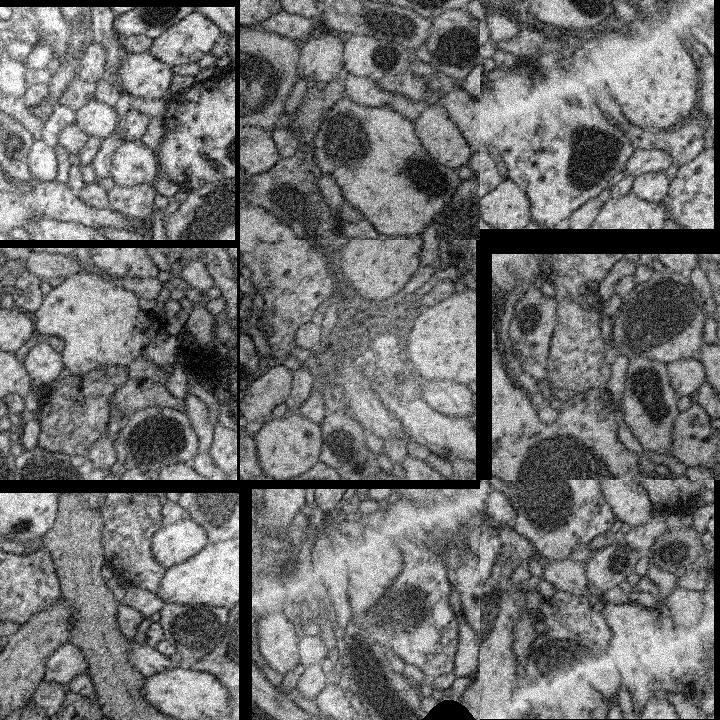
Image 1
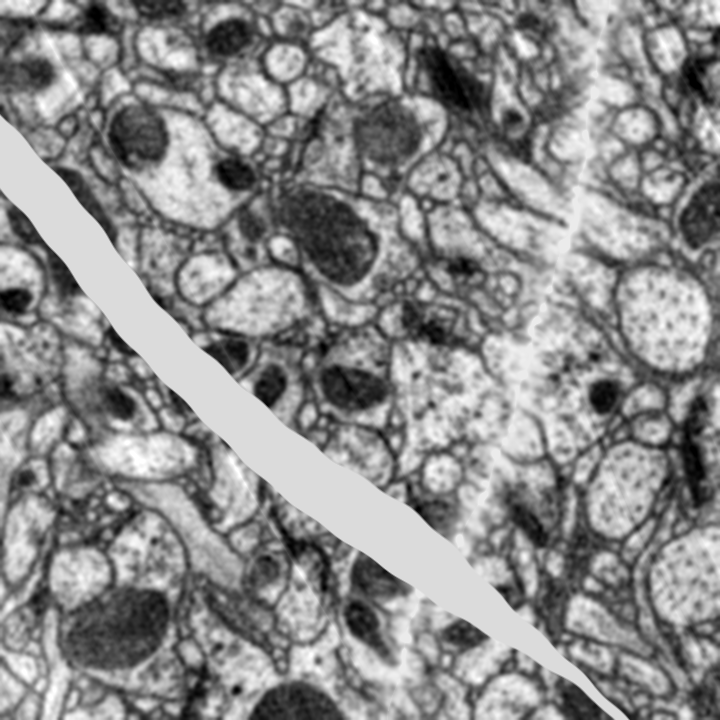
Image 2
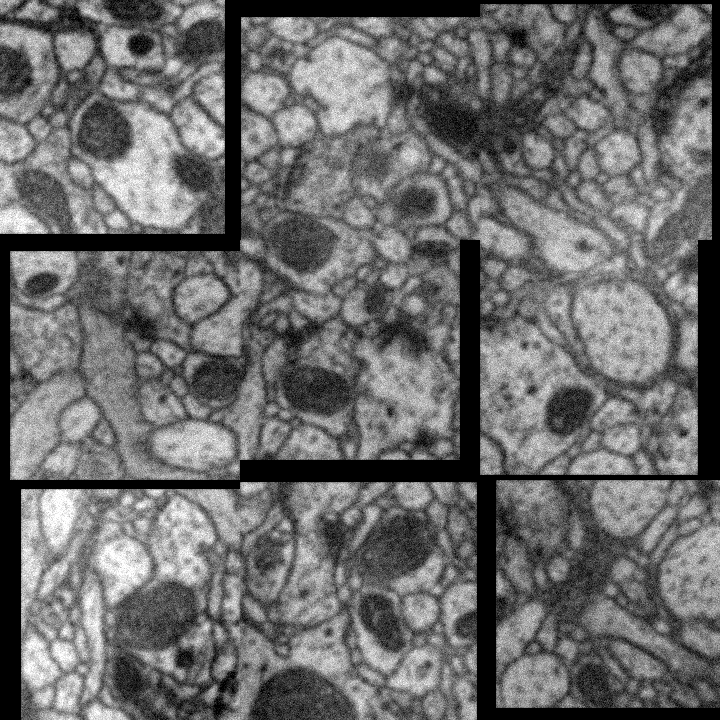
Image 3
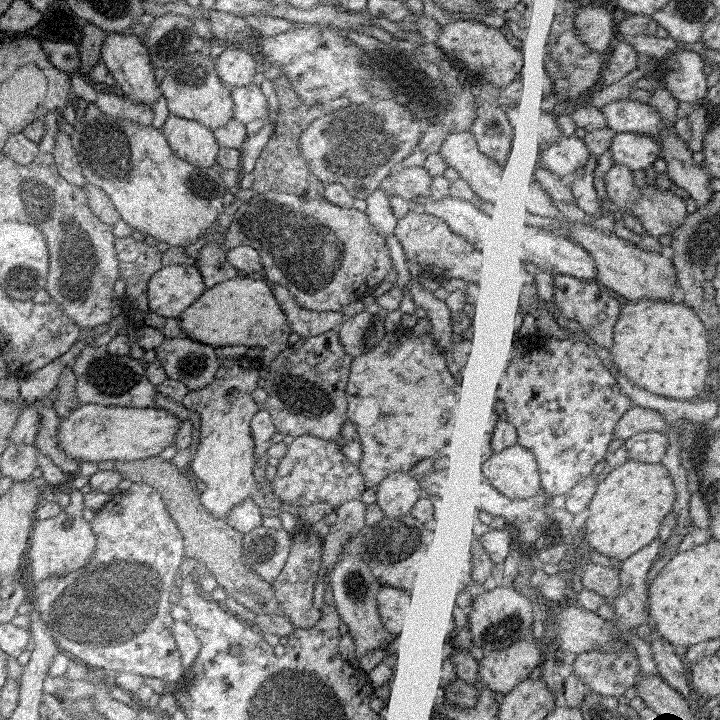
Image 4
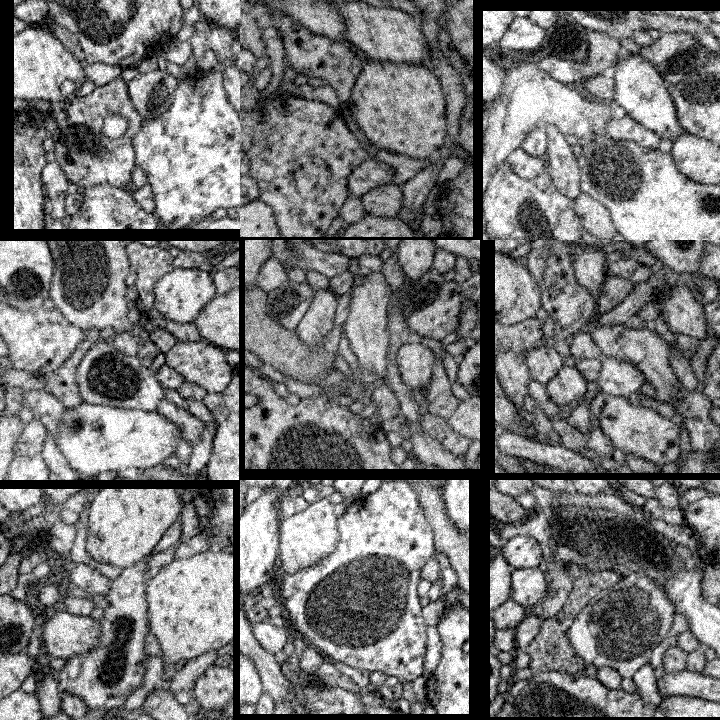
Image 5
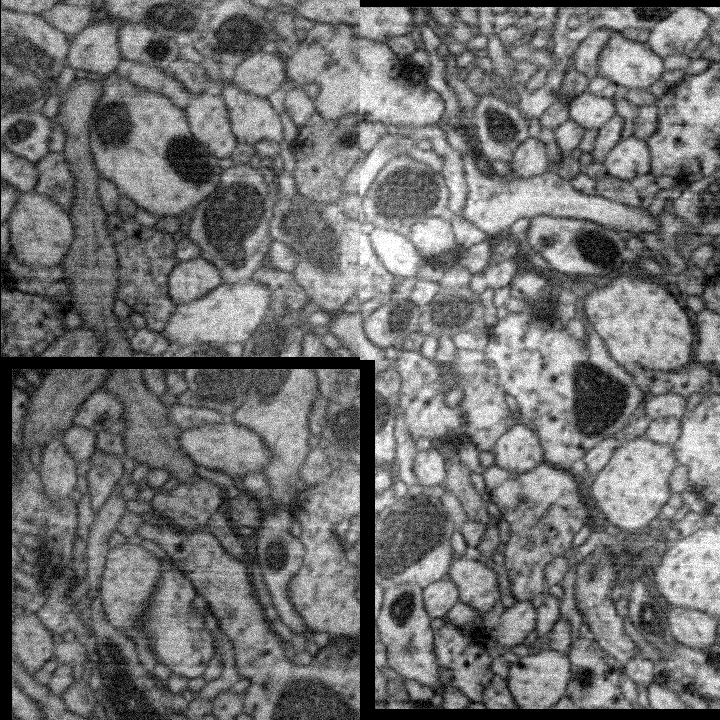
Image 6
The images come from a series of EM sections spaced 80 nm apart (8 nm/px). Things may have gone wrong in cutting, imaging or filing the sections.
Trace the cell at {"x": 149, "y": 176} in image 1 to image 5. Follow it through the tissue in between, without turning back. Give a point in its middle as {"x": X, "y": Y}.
{"x": 620, "y": 378}

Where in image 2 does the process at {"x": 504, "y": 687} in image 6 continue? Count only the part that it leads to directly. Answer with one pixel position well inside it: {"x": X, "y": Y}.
{"x": 457, "y": 712}

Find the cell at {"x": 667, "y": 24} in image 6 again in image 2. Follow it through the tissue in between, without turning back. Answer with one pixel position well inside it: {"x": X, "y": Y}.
{"x": 712, "y": 8}

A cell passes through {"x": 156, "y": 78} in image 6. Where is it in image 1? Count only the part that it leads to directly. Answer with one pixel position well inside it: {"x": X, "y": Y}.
{"x": 363, "y": 90}

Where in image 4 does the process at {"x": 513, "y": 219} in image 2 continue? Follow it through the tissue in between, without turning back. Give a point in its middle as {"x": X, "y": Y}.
{"x": 551, "y": 251}

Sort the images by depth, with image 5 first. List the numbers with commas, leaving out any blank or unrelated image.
5, 4, 2, 3, 1, 6

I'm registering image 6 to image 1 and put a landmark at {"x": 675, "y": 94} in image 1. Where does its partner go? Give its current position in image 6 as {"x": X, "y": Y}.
{"x": 671, "y": 357}

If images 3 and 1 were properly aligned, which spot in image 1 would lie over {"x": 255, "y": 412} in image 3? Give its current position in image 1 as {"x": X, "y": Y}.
{"x": 499, "y": 678}

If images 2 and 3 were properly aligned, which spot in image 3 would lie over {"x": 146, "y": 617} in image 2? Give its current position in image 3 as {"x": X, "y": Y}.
{"x": 179, "y": 605}

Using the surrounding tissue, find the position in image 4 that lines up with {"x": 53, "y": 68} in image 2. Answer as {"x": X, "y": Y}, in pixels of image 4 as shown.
{"x": 16, "y": 71}

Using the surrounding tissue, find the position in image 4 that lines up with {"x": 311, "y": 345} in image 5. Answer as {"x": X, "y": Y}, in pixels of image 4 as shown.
{"x": 293, "y": 594}

